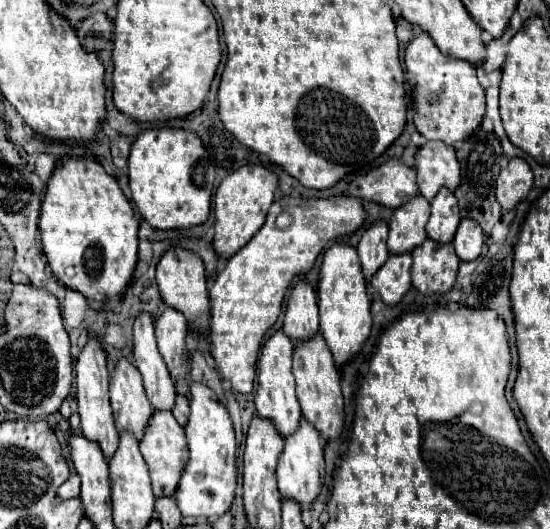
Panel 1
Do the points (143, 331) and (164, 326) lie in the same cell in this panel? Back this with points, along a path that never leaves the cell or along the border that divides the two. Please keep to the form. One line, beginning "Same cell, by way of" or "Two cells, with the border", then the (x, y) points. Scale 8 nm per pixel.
Two cells, with the border (155, 319), (154, 328), (157, 345), (169, 368), (177, 393)

